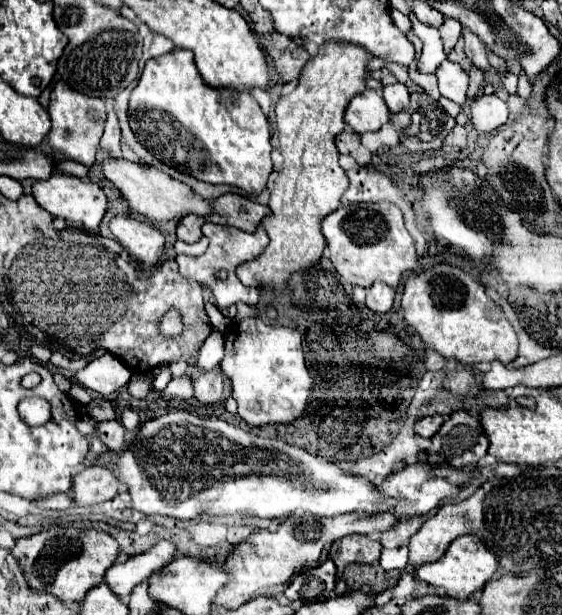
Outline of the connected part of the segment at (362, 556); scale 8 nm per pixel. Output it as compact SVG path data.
M363 534L345 536L329 548L329 558L337 566L337 580L341 578L347 564L375 564L381 554L381 544Z

